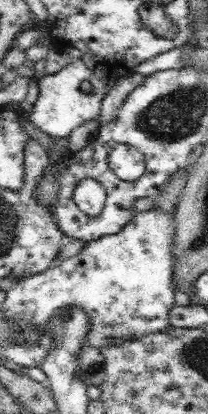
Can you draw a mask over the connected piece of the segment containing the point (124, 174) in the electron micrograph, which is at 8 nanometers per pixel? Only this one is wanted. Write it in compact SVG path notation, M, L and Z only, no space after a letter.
M117 144L108 158L108 169L115 172L123 181L137 181L144 174L146 162L134 145Z

